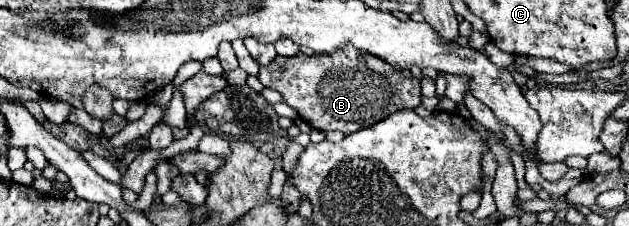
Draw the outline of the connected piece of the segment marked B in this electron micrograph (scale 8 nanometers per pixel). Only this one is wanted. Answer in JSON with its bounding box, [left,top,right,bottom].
[259,44,421,136]

